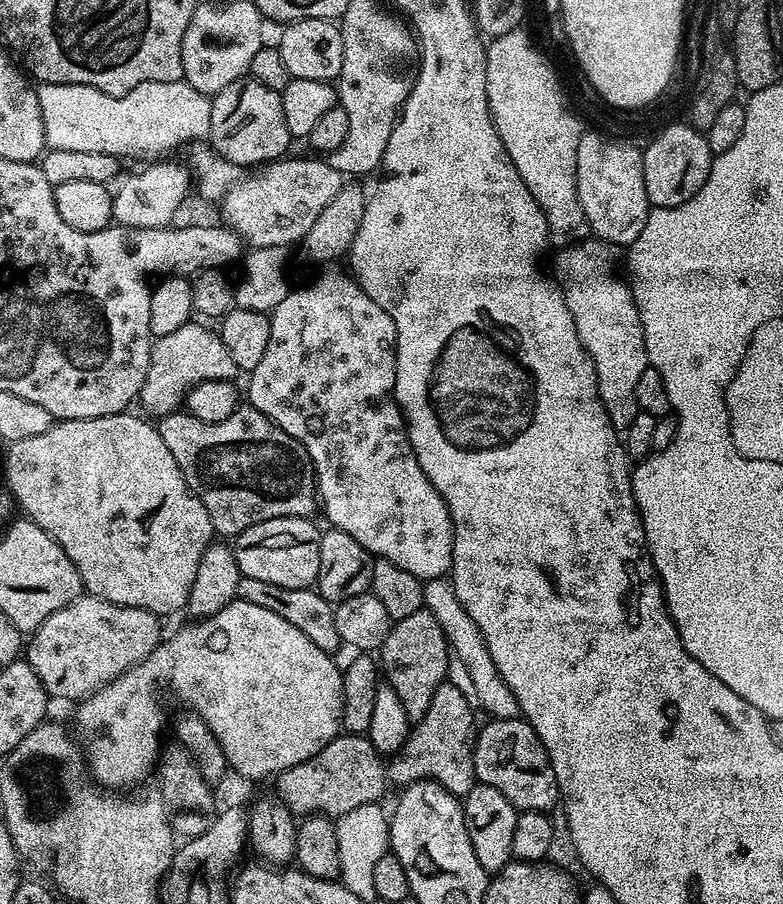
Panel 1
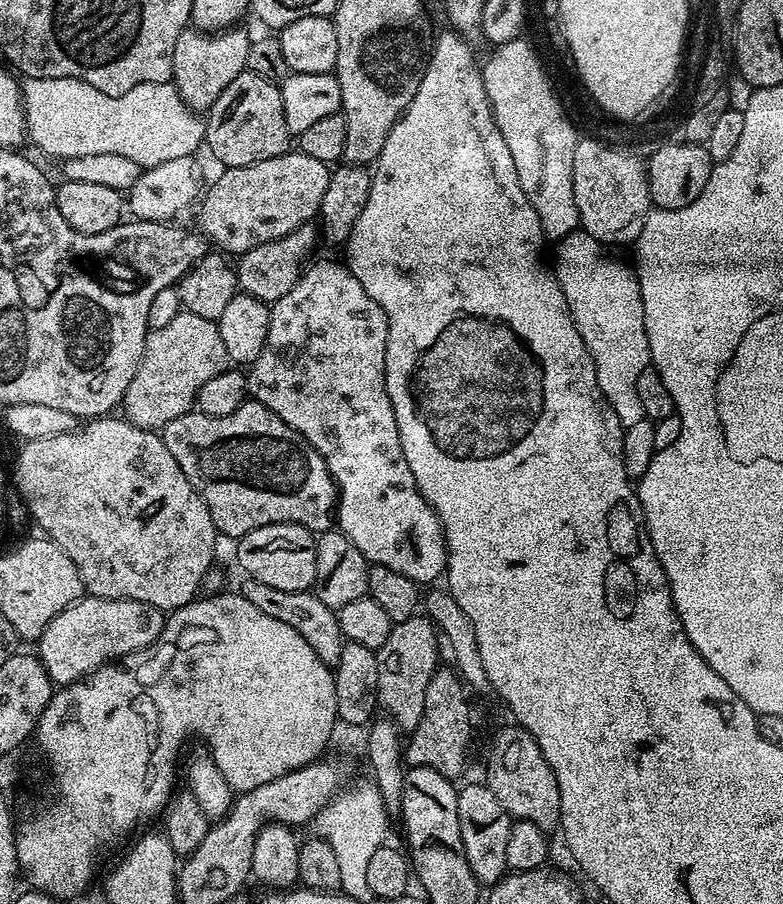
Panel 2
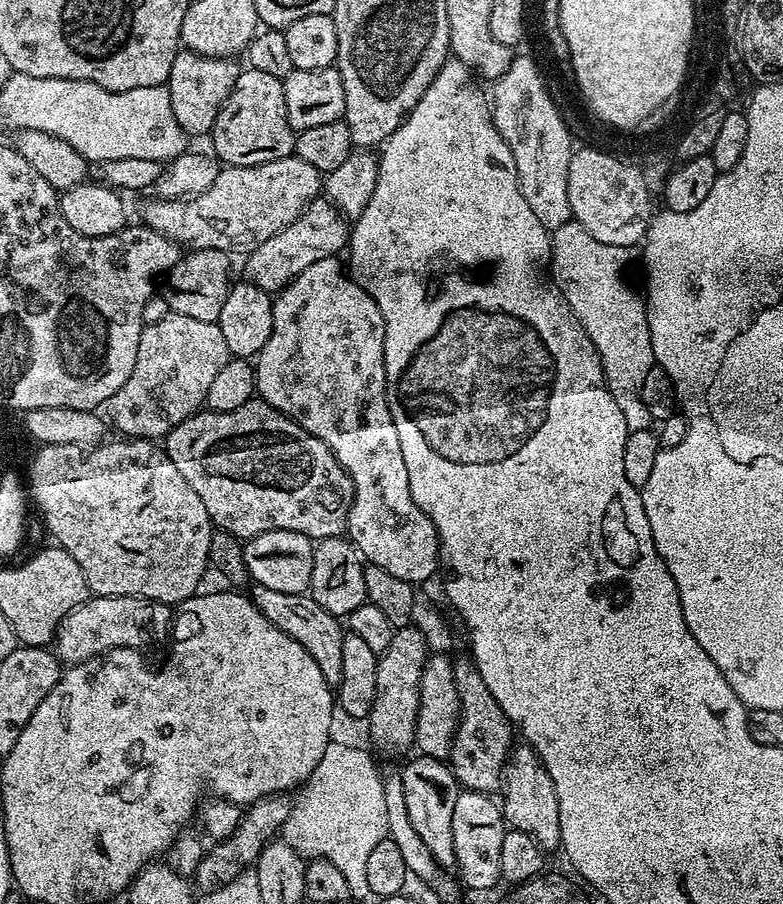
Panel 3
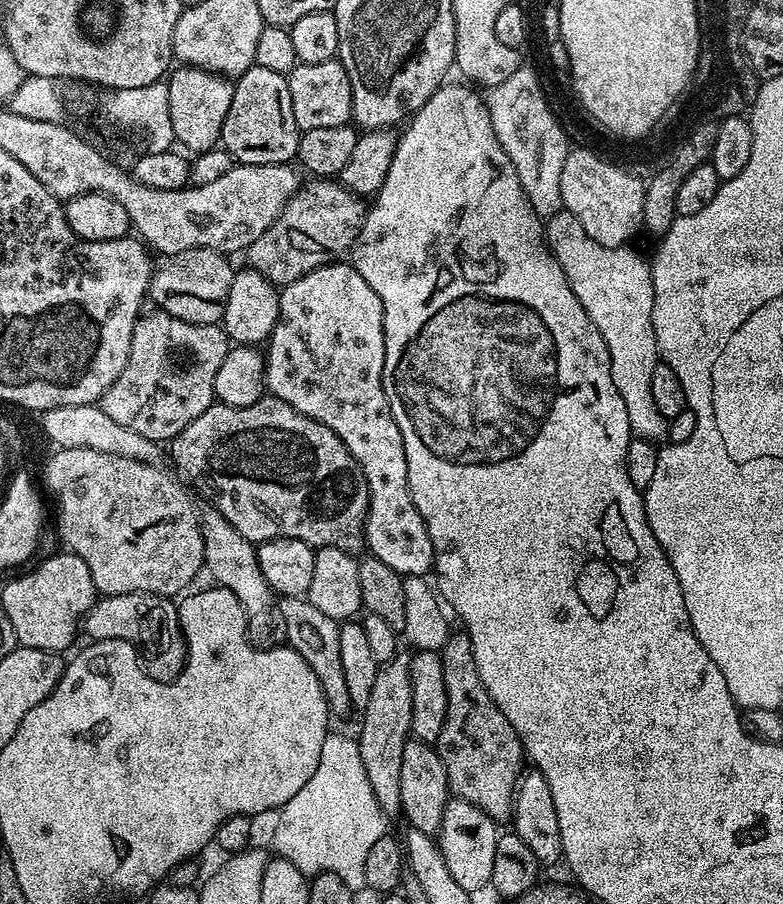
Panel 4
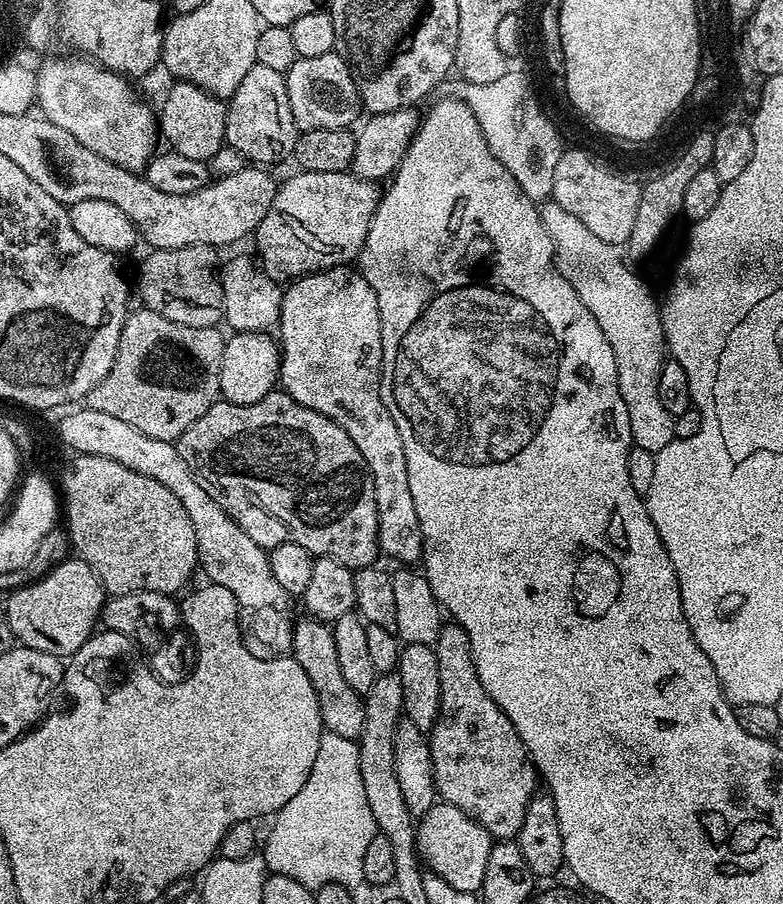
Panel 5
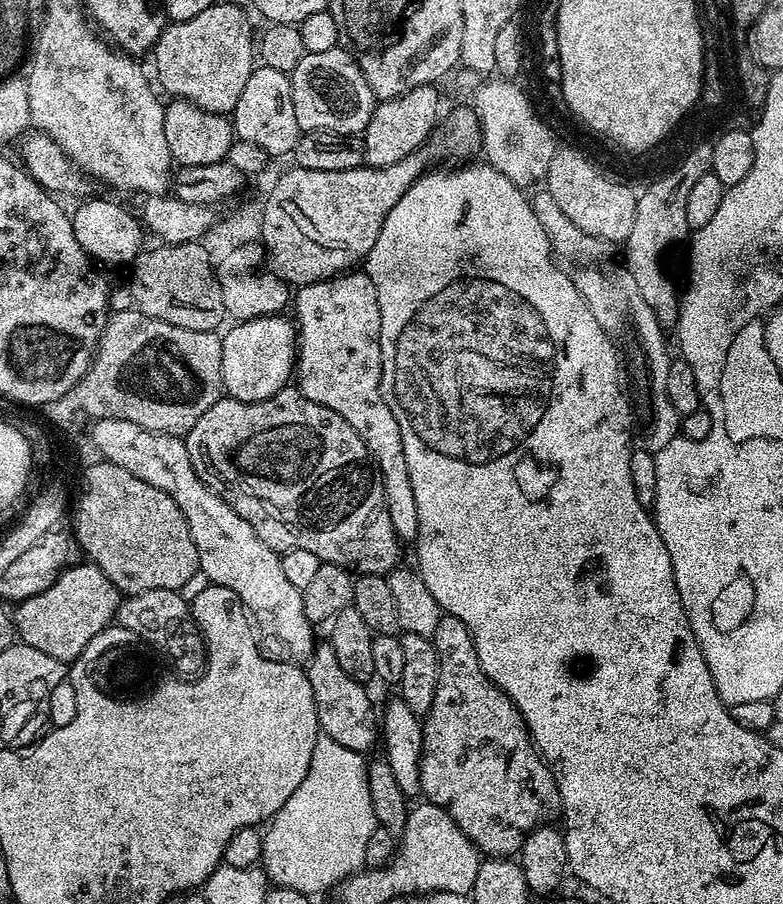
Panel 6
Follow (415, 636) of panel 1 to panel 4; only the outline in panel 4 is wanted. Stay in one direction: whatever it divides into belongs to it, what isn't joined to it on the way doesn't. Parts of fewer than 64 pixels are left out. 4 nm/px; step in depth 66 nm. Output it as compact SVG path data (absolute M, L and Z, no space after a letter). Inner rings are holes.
M397 654L393 660L381 664L378 678L374 678L374 686L370 693L370 702L362 709L364 721L360 724L358 739L362 766L366 766L366 778L370 781L370 790L374 790L374 798L384 811L385 817L397 815L402 806L402 750L412 736L412 691L410 690L409 657Z

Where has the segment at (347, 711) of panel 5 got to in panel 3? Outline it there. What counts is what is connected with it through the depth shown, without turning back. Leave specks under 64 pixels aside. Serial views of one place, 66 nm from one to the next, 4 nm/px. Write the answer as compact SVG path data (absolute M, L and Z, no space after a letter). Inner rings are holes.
M256 584L250 592L250 599L265 618L278 630L290 634L314 662L318 662L318 670L322 670L322 678L326 678L329 685L339 685L342 678L342 642L346 635L346 628L334 614L322 610L318 602L314 602L311 594L299 592L298 594L282 594L282 590L266 590L266 586Z

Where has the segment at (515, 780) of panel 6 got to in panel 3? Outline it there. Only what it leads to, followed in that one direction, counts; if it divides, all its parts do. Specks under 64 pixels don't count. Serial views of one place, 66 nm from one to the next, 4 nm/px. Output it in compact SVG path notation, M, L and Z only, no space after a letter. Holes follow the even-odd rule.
M467 655L455 657L454 683L458 686L458 702L460 703L460 721L454 734L454 742L450 746L447 763L461 789L470 792L495 793L501 787L504 765L508 762L508 753L514 747L514 729L508 723L506 714L498 702L494 702L494 694L486 690L486 682L482 682L482 674L478 674L476 664Z

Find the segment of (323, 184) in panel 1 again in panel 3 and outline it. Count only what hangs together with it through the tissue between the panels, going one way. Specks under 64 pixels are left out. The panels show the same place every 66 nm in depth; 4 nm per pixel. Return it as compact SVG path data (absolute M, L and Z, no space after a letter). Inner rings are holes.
M294 154L258 166L245 168L224 166L221 167L218 178L214 178L214 186L210 186L210 190L202 194L183 199L153 198L154 200L146 201L143 223L149 228L158 230L158 234L189 249L213 248L229 254L236 252L247 254L253 252L262 242L266 242L266 238L274 238L274 234L286 230L286 226L290 226L290 222L301 216L305 208L317 199L321 192L322 173L314 170L310 162L302 162L302 158Z

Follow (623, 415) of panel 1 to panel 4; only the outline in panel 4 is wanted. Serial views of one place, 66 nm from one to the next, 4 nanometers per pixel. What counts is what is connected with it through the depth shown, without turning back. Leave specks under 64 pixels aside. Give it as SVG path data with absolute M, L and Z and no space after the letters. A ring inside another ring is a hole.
M561 210L558 214L547 217L546 239L548 251L558 262L562 274L566 274L566 282L570 290L574 290L574 298L582 302L582 310L598 326L598 334L602 334L602 342L606 342L606 350L610 350L610 374L614 378L614 386L618 386L618 394L622 394L622 402L626 402L626 414L630 418L630 430L637 440L660 442L667 437L668 420L658 414L654 406L654 398L650 395L650 378L654 378L654 370L660 360L660 351L654 338L654 282L652 281L652 265L643 260L632 246L611 248L602 246L602 242L594 242L586 230L582 230L582 222L574 218L574 214Z

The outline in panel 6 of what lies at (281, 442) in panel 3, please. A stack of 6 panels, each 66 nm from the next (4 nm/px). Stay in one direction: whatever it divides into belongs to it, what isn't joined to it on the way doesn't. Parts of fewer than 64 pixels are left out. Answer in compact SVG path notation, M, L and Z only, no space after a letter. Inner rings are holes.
M289 386L262 402L250 402L249 404L231 398L216 400L214 406L210 406L210 410L206 410L206 414L202 414L202 418L198 418L198 422L194 422L194 426L183 437L183 441L198 478L202 478L202 482L207 488L215 490L236 513L242 518L246 518L246 522L250 522L250 526L254 526L254 530L262 538L262 542L266 542L266 546L270 546L274 551L283 554L295 548L310 550L310 554L317 556L321 562L342 566L347 572L356 576L387 576L401 563L402 541L394 530L394 522L390 522L390 510L386 502L380 472L372 463L372 457L369 456L362 438L358 438L354 426L350 426L350 422L346 422L346 418L342 418L342 414L334 414L334 410L330 410L326 406L318 406L318 402L310 402L310 398L303 396L299 388Z

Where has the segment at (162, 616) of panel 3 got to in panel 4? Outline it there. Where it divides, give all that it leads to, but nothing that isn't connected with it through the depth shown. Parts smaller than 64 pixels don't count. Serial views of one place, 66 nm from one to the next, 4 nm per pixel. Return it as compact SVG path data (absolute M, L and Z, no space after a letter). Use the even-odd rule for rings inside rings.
M145 592L100 596L83 619L82 632L88 635L89 641L125 640L135 644L137 649L142 650L148 675L164 684L178 678L188 657L188 648L184 645L184 635L180 629L180 613L177 605L166 596Z

